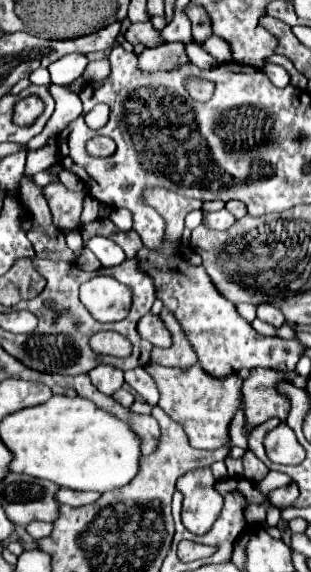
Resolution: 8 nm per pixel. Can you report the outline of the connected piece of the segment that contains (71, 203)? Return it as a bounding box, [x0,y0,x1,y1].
[44,180,86,228]

